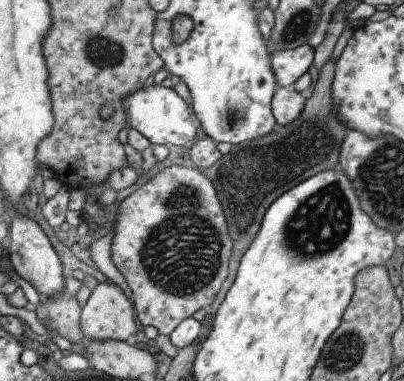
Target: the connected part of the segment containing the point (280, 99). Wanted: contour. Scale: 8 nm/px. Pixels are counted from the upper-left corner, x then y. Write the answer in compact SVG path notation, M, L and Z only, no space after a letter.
M276 86L270 101L271 115L276 125L285 126L293 122L299 116L303 104L304 100L299 91L294 90L294 86Z

